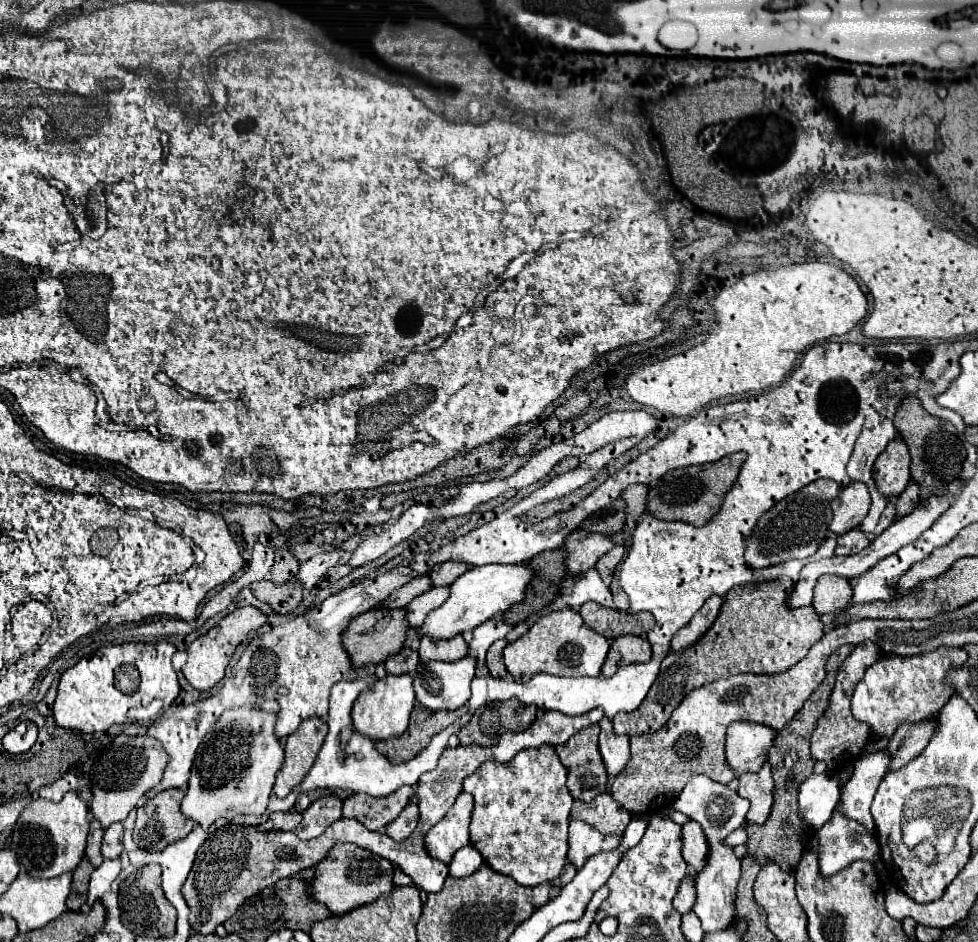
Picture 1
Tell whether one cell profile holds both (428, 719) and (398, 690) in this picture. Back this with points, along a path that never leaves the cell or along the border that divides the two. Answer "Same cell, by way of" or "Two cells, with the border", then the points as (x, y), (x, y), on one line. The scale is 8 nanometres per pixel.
Two cells, with the border (375, 743), (404, 734), (409, 726), (409, 719), (415, 706), (415, 701)

